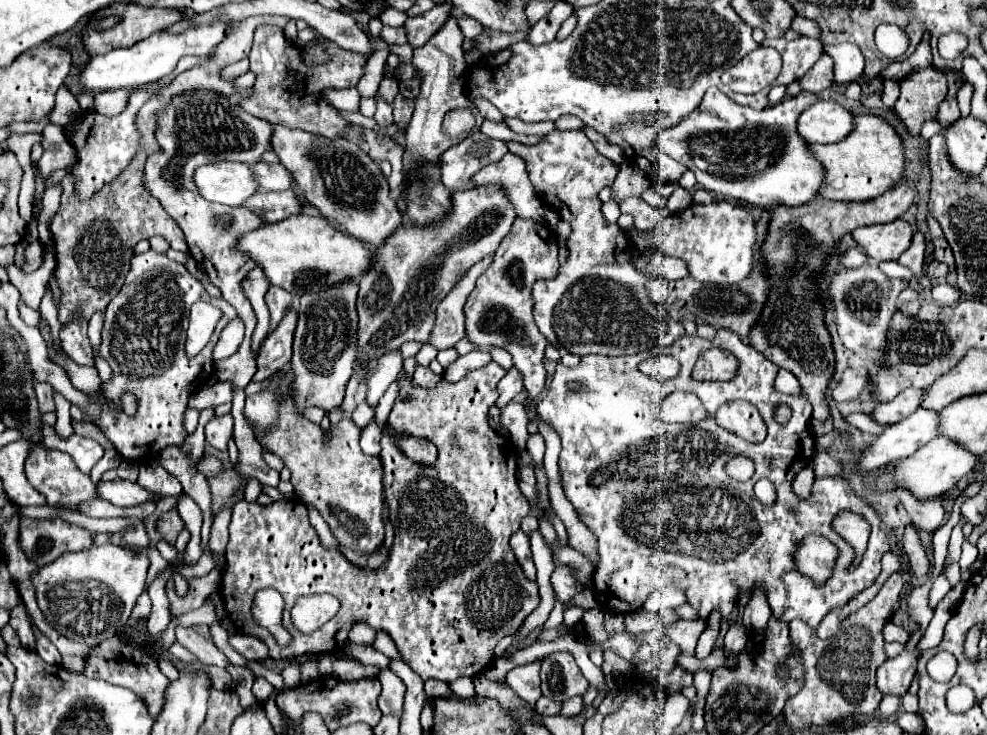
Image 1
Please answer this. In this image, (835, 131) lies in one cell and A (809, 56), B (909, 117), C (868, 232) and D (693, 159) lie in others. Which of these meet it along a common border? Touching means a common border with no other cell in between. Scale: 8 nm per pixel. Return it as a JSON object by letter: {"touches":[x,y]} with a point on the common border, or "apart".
{"A":"apart","B":"apart","C":"apart","D":{"touches":[798,119]}}

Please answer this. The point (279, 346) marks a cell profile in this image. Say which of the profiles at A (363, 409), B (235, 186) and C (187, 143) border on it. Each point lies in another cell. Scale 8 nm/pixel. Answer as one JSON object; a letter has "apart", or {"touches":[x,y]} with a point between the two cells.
{"A":"apart","B":"apart","C":{"touches":[255,367]}}

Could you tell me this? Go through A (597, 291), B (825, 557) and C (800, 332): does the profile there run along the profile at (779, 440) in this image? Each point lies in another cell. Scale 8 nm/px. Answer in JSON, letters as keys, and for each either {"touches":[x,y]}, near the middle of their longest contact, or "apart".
{"A":{"touches":[603,354]},"B":{"touches":[807,574]},"C":{"touches":[763,354]}}

